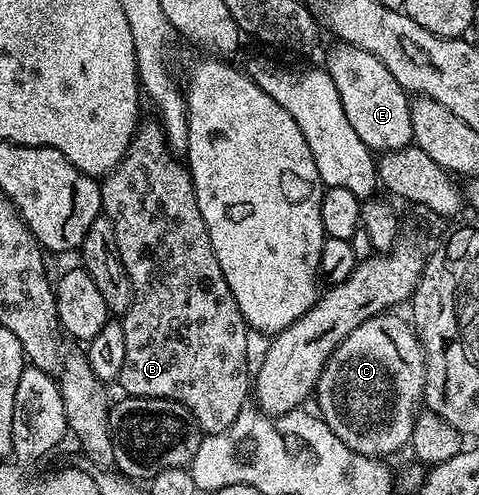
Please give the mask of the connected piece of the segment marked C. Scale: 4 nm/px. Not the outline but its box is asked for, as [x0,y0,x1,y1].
[316,314,426,458]

